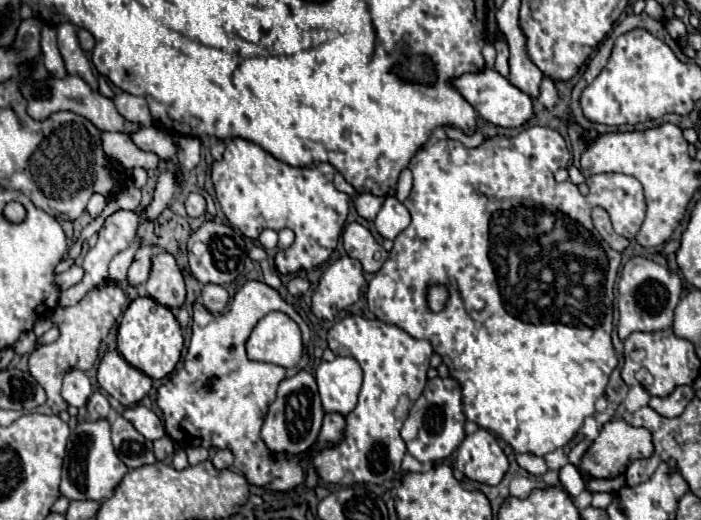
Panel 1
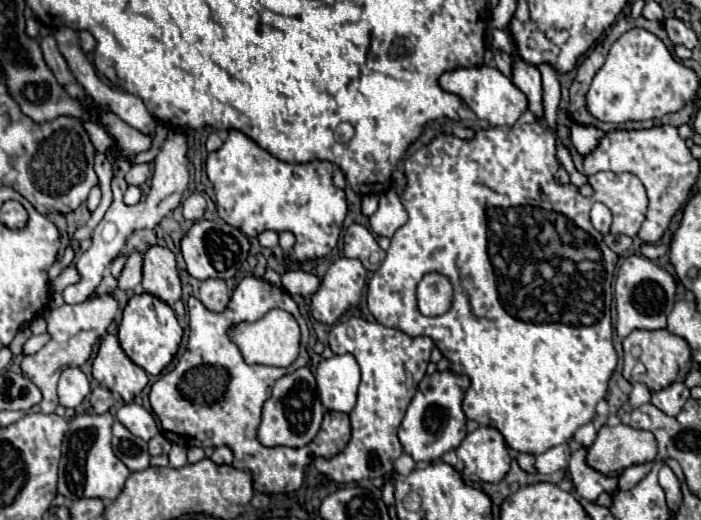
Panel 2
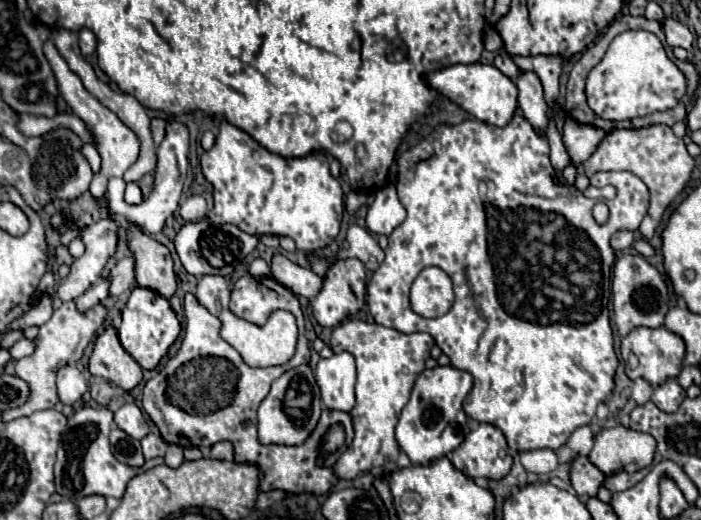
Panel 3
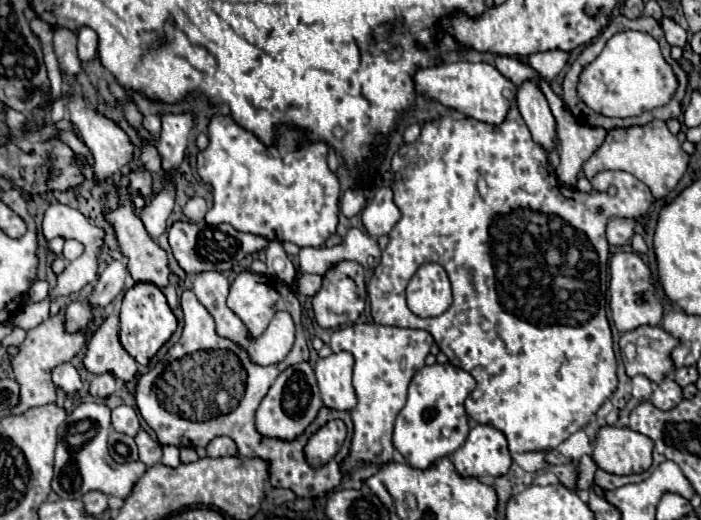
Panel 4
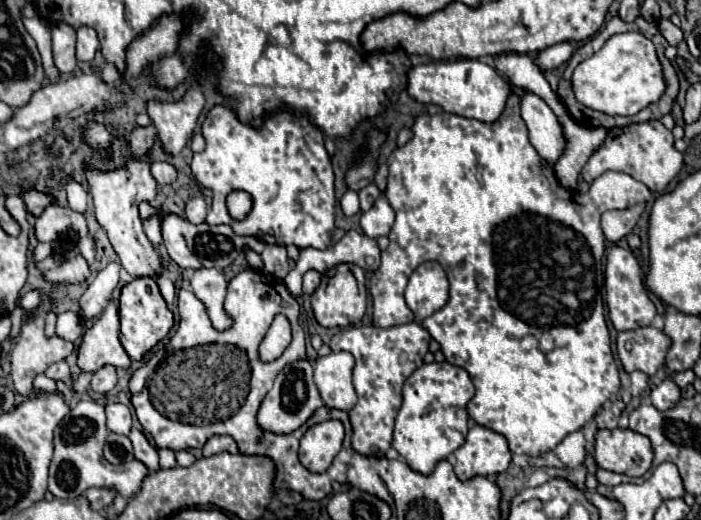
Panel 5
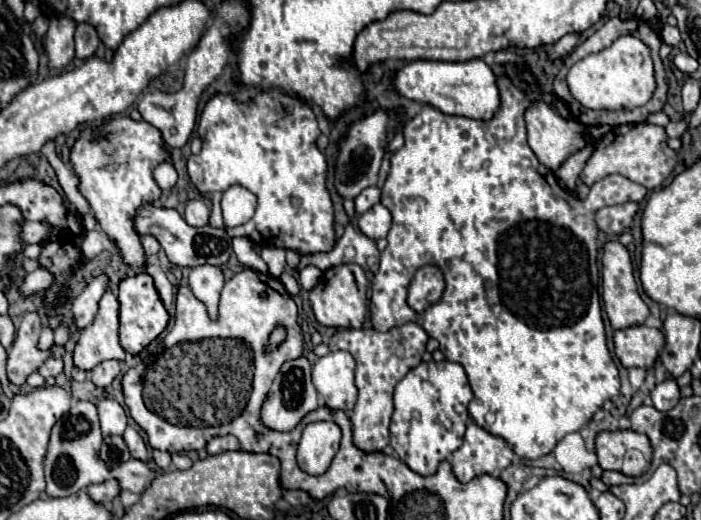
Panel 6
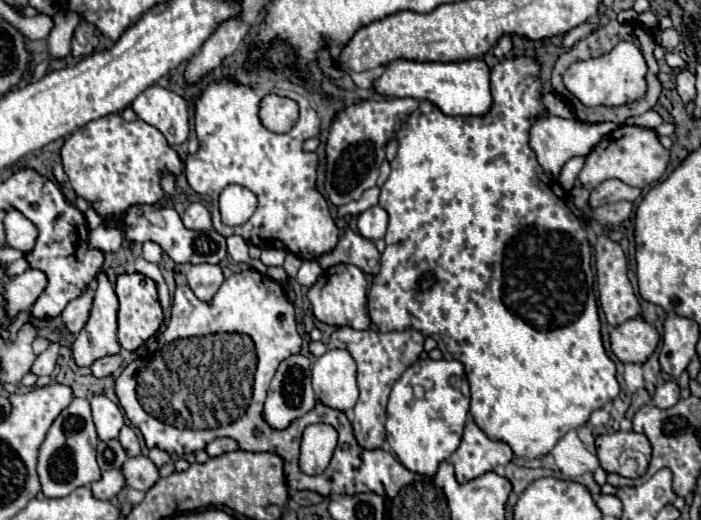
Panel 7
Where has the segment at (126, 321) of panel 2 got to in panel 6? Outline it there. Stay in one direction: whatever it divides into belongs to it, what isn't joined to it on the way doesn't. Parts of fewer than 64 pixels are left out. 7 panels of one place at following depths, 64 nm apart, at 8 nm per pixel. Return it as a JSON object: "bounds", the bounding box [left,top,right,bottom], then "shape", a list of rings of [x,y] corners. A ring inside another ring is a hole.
{"bounds":[118,272,170,356],"shape":[[[146,272],[122,280],[118,300],[120,300],[120,344],[126,352],[138,356],[152,340],[156,340],[166,330],[170,314],[166,312],[158,296],[154,280]]]}

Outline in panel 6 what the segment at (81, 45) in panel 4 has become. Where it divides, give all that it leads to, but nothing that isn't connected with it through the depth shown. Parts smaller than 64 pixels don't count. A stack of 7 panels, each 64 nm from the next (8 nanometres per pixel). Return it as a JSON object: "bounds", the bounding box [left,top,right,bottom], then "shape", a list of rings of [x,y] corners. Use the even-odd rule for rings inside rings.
{"bounds":[76,24,100,60],"shape":[[[78,24],[76,26],[76,58],[88,60],[94,56],[100,40],[96,30],[90,24]]]}

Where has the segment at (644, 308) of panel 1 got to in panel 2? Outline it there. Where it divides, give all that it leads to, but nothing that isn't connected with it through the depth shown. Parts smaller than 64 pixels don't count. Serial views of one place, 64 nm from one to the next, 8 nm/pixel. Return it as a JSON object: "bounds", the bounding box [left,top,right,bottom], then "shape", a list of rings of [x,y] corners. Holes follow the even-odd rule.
{"bounds":[616,256,676,338],"shape":[[[628,256],[618,268],[616,280],[616,332],[620,338],[626,338],[632,330],[660,330],[666,328],[668,312],[672,312],[676,302],[676,278],[650,262],[644,256]]]}

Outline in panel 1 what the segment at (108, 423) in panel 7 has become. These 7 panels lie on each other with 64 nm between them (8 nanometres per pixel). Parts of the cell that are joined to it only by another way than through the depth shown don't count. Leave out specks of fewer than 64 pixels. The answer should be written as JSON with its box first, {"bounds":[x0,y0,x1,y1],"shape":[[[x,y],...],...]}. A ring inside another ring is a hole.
{"bounds":[122,404,166,440],"shape":[[[138,404],[136,408],[126,408],[122,414],[124,414],[128,420],[132,420],[132,424],[136,426],[136,430],[138,430],[146,440],[158,440],[160,436],[166,436],[162,420],[160,420],[150,408]]]}

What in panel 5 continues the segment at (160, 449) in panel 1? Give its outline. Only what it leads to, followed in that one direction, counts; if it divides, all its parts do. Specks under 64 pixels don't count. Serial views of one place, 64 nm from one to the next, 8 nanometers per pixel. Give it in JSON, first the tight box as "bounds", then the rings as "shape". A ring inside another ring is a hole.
{"bounds":[128,428,158,472],"shape":[[[134,428],[128,438],[130,438],[132,444],[134,444],[134,456],[136,456],[136,460],[144,462],[150,472],[158,470],[158,448],[148,442],[148,438],[144,436],[144,432]]]}

